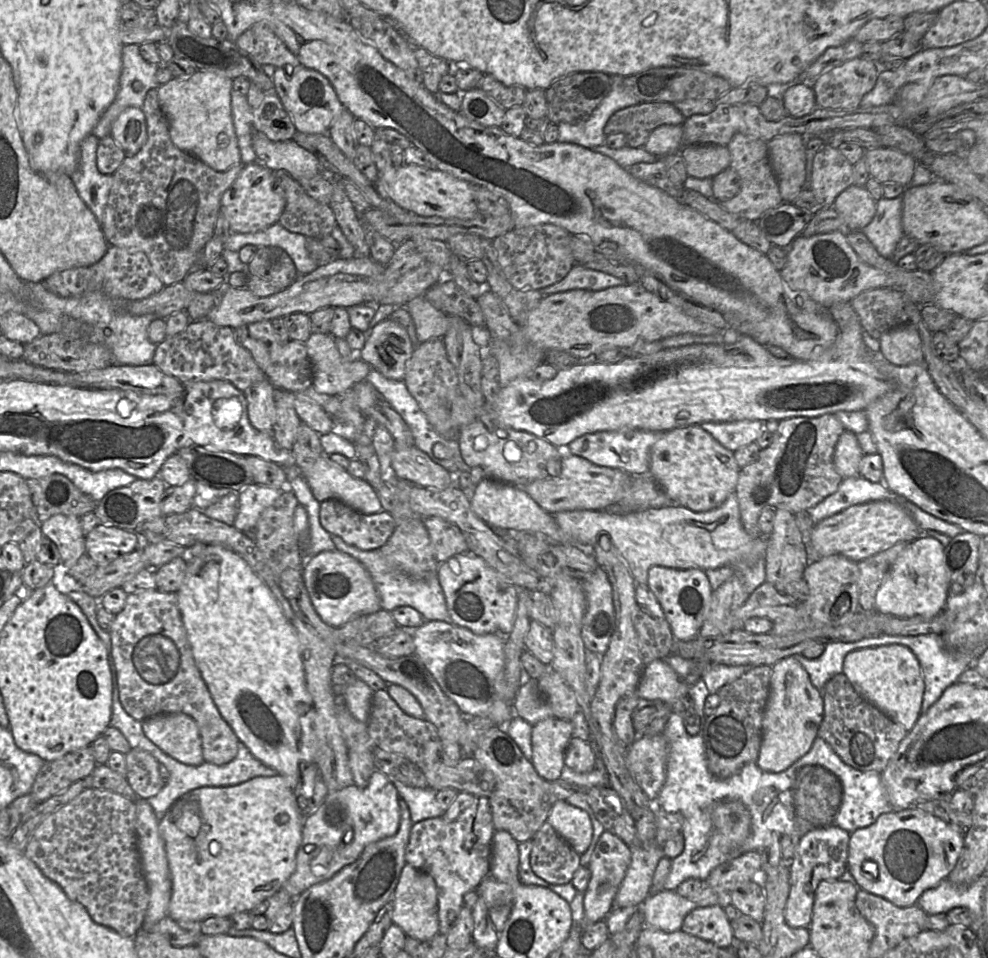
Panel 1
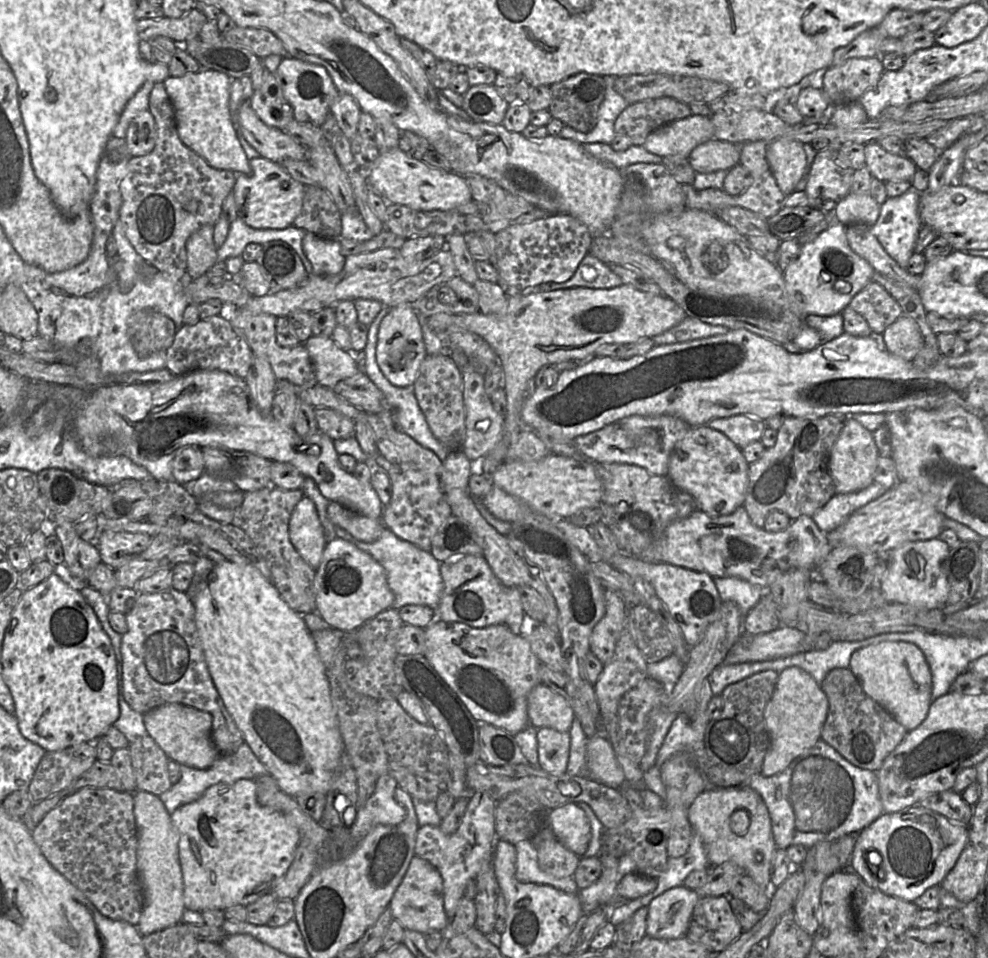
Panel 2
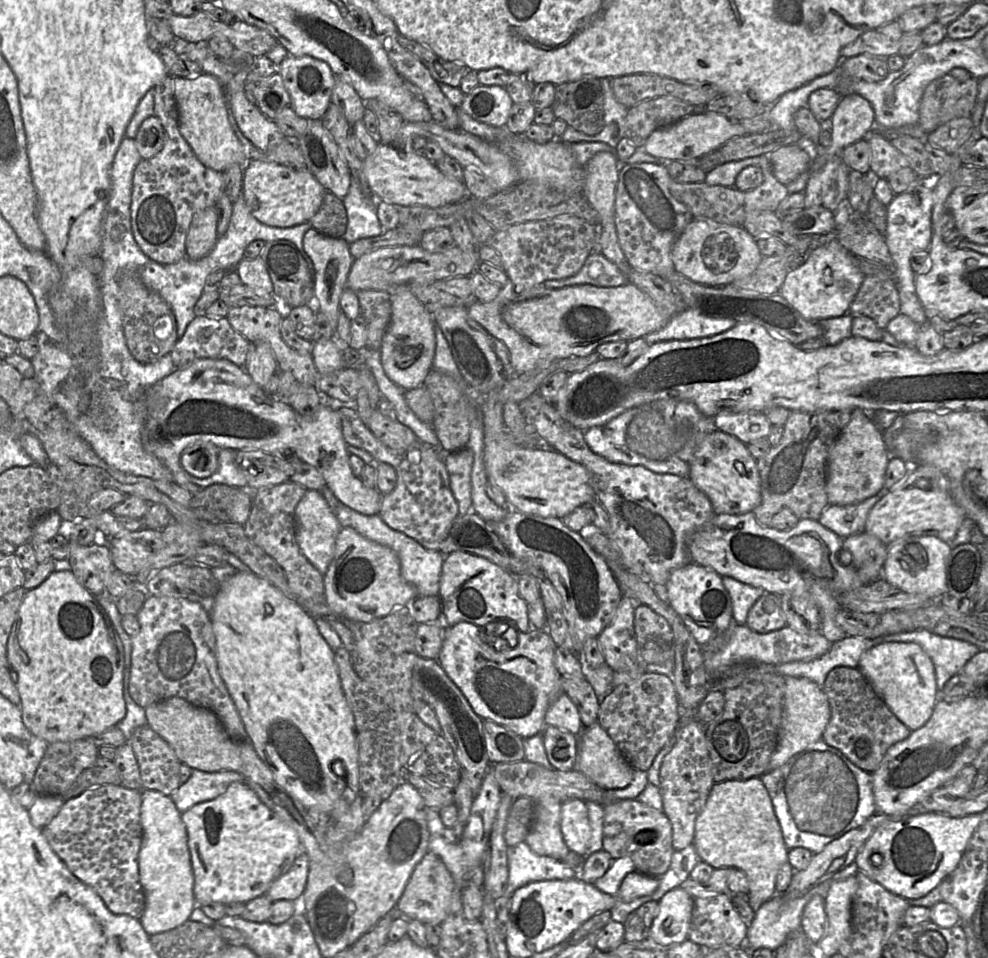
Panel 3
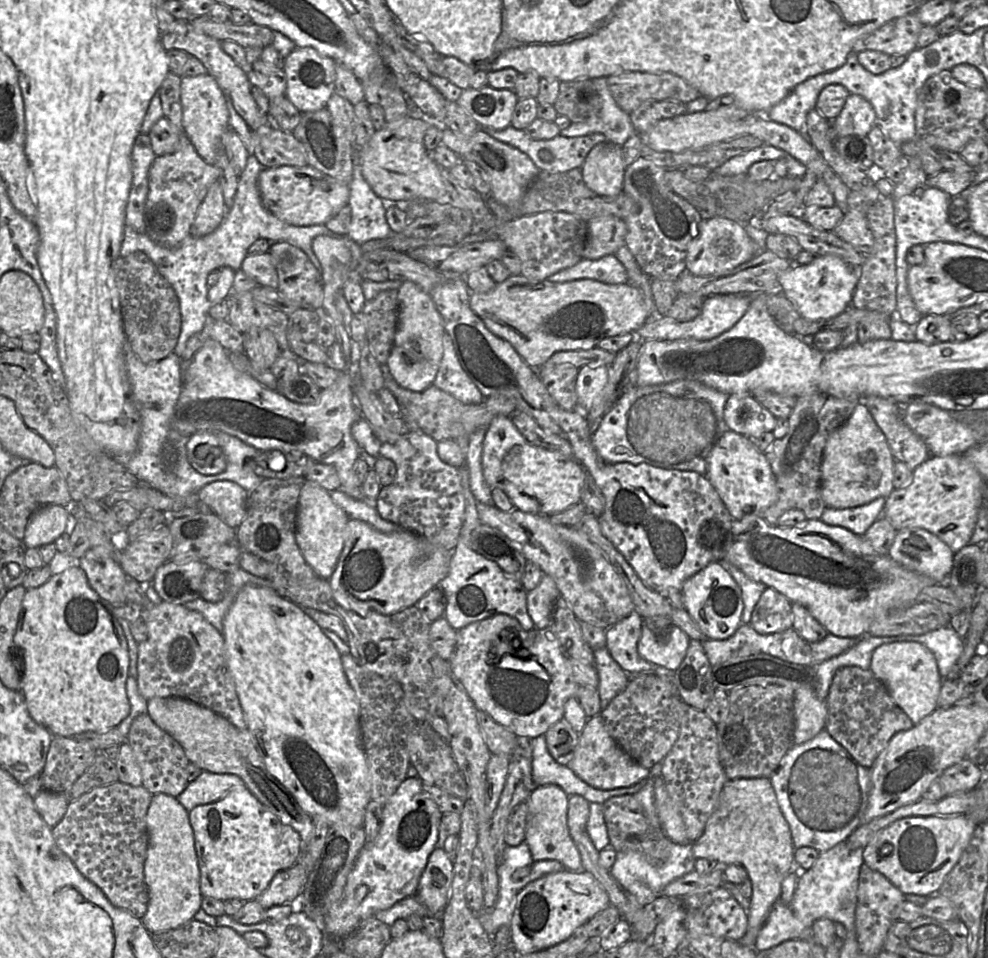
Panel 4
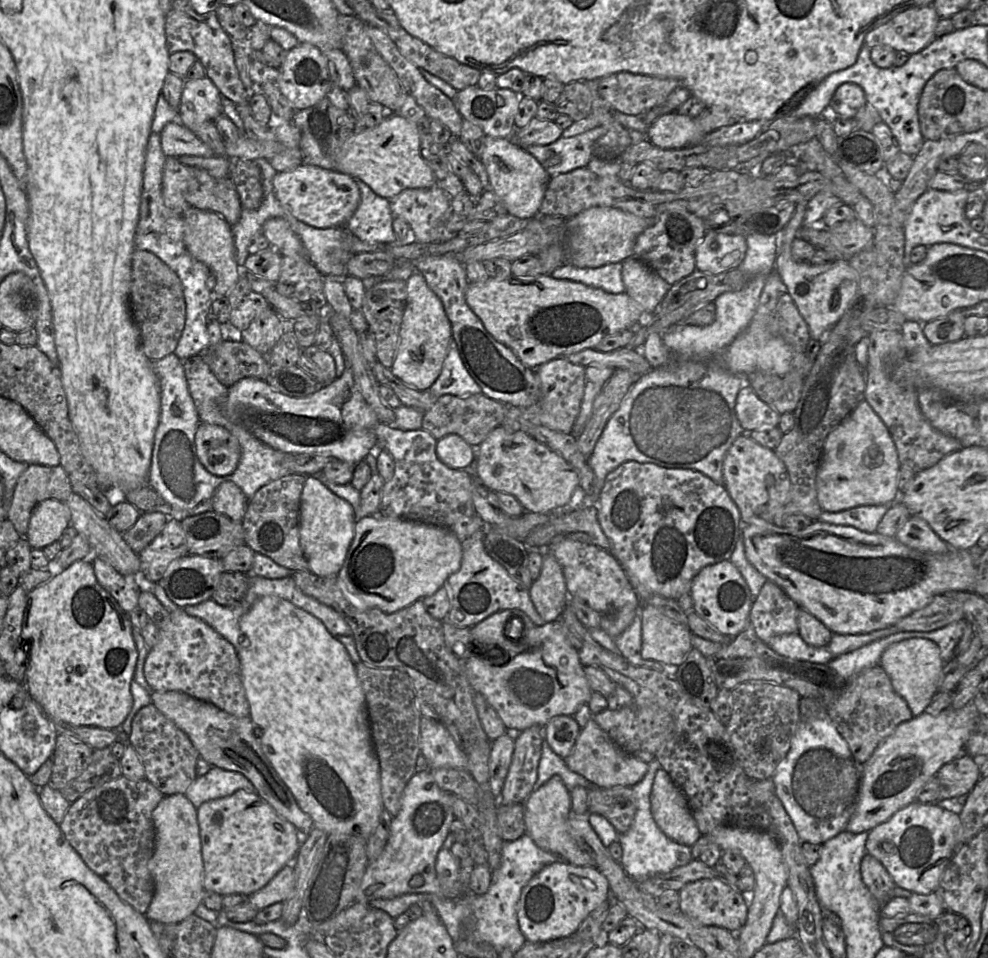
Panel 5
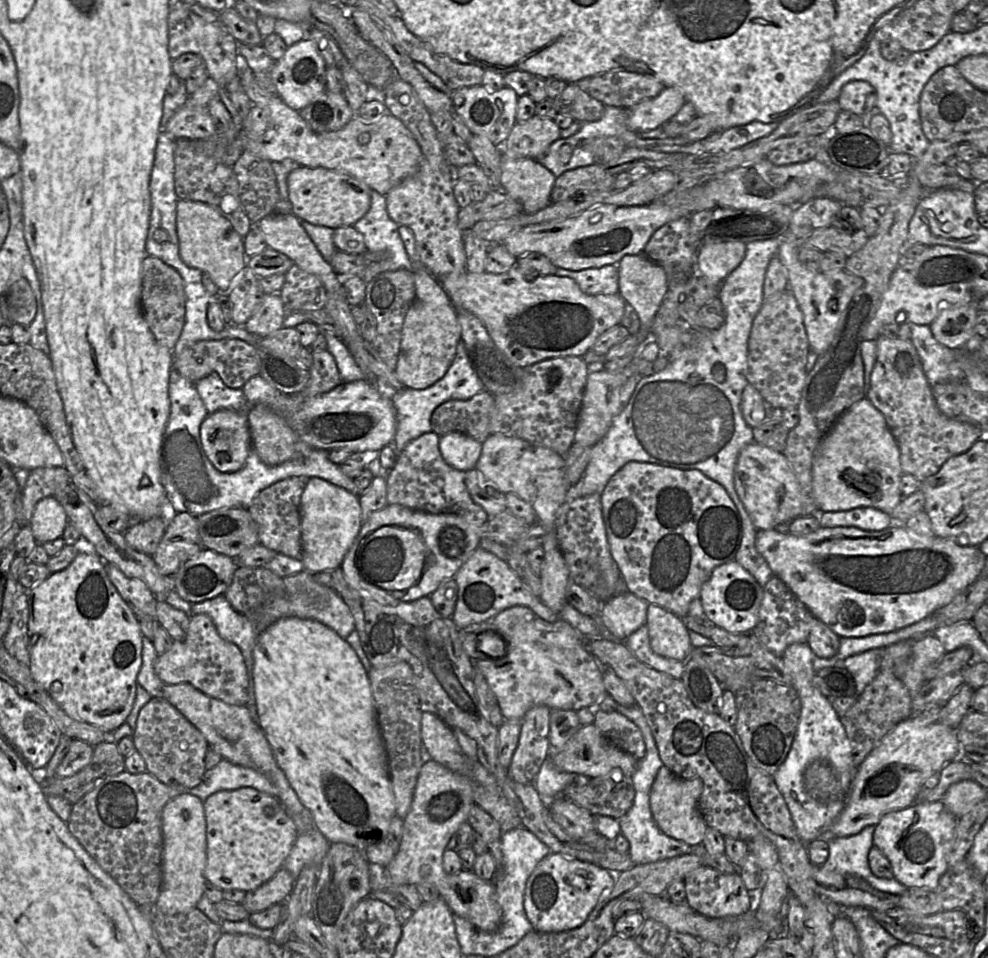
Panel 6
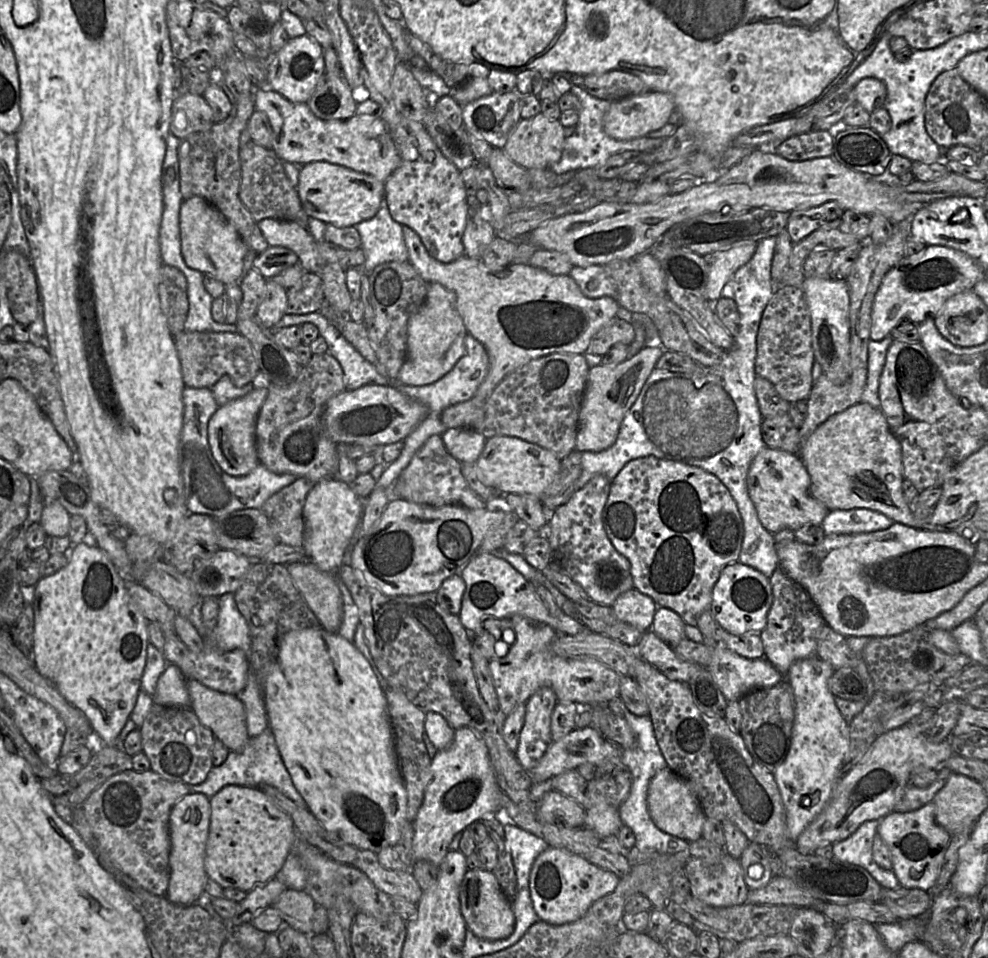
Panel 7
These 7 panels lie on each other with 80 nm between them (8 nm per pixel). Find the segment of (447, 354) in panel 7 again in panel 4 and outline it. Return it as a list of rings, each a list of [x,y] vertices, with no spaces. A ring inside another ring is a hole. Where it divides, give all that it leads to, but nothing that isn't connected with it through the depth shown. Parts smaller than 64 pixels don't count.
[[[405,281],[397,290],[400,311],[386,373],[401,387],[420,392],[434,383],[443,356],[446,331],[430,293],[412,281]]]

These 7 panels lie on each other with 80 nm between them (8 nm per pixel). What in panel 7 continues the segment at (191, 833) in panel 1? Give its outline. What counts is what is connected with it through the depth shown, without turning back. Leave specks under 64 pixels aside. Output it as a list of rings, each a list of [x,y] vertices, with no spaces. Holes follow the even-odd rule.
[[[227,785],[210,798],[205,871],[222,888],[249,892],[277,876],[297,838],[290,816],[260,788]]]

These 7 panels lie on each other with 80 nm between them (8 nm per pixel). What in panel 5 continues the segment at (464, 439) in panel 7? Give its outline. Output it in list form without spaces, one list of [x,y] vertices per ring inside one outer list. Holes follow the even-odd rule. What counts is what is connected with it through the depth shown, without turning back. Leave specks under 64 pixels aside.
[[[449,434],[437,441],[437,456],[442,463],[458,470],[470,470],[476,461],[476,448],[457,434]]]

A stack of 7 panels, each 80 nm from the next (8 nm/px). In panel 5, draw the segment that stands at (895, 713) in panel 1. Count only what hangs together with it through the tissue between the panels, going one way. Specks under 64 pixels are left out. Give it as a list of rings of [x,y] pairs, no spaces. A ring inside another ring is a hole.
[[[911,638],[891,644],[879,661],[879,666],[888,674],[893,689],[906,701],[913,716],[924,713],[937,692],[943,664],[939,646],[924,638]]]

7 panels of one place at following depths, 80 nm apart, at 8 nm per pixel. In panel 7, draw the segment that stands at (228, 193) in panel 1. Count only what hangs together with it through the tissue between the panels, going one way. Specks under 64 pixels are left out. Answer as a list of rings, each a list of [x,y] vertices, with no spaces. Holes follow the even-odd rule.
[[[315,161],[300,166],[296,189],[309,217],[339,227],[356,226],[373,218],[385,197],[385,182],[370,174],[326,161]]]

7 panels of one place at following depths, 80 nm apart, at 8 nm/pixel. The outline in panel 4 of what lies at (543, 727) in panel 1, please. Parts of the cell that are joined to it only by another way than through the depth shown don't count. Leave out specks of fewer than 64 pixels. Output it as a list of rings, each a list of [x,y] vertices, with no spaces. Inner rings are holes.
[[[563,718],[545,732],[548,751],[556,762],[561,765],[569,764],[574,756],[579,735]]]

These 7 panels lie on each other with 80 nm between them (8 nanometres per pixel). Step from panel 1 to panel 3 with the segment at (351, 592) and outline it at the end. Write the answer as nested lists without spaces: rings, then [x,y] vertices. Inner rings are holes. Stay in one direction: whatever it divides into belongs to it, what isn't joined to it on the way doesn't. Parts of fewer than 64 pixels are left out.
[[[352,527],[339,532],[334,557],[324,578],[324,596],[334,616],[343,621],[371,622],[417,598],[416,589],[401,575],[397,554],[373,542]]]

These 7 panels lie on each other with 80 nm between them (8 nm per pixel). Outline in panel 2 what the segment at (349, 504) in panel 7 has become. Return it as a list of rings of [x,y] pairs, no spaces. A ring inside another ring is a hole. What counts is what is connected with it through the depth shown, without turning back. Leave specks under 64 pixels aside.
[[[304,496],[295,506],[289,523],[290,539],[313,569],[321,563],[327,541],[314,502]]]

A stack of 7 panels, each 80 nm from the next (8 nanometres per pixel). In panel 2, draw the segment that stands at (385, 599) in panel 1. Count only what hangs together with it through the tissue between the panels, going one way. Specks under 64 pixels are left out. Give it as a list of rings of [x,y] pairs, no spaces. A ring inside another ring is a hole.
[[[335,527],[335,535],[367,552],[383,566],[388,586],[394,594],[392,608],[399,609],[408,604],[426,605],[435,610],[438,608],[443,596],[443,579],[440,573],[440,562],[435,559],[431,551],[423,550],[415,544],[399,538],[387,527],[383,529],[380,537],[371,543],[354,538],[340,527]]]

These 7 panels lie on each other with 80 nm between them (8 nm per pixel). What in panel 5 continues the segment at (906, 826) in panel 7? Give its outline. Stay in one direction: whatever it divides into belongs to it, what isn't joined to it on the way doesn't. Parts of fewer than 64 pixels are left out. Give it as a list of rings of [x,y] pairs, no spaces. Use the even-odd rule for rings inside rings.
[[[915,801],[876,826],[866,840],[866,853],[879,860],[895,884],[912,893],[936,891],[940,879],[958,849],[960,816],[937,803]]]

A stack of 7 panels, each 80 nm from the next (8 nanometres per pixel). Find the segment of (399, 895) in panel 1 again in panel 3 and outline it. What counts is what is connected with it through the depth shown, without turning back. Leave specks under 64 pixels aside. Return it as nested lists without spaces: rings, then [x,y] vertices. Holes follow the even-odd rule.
[[[427,853],[415,866],[407,885],[399,898],[396,910],[408,920],[419,920],[424,925],[442,924],[446,919],[455,883],[452,875],[435,854]]]

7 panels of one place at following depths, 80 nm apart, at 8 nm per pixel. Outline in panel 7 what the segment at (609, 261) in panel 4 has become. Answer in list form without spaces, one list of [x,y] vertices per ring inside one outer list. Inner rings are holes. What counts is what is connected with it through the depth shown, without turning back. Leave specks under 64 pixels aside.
[[[605,265],[574,266],[569,274],[588,298],[608,296],[618,301],[617,288]]]

